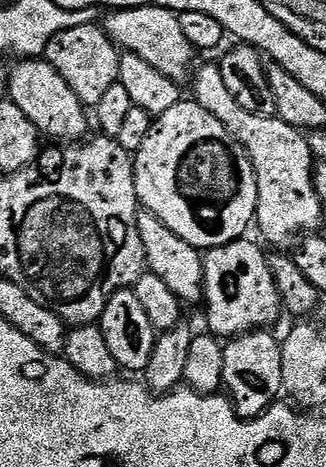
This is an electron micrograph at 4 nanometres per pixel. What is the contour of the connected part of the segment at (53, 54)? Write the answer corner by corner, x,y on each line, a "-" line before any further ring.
100,24
63,30
54,36
54,40
50,40
43,53
58,76
62,76
62,80
74,88
74,96
78,96
78,100
88,108
95,108
98,100
102,100
102,95
120,81
120,56
121,51
108,35
107,29

